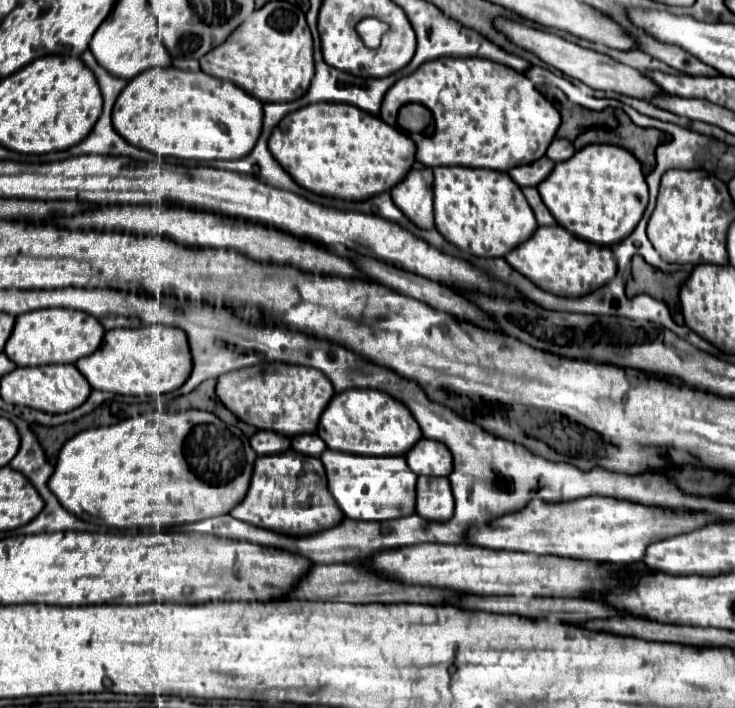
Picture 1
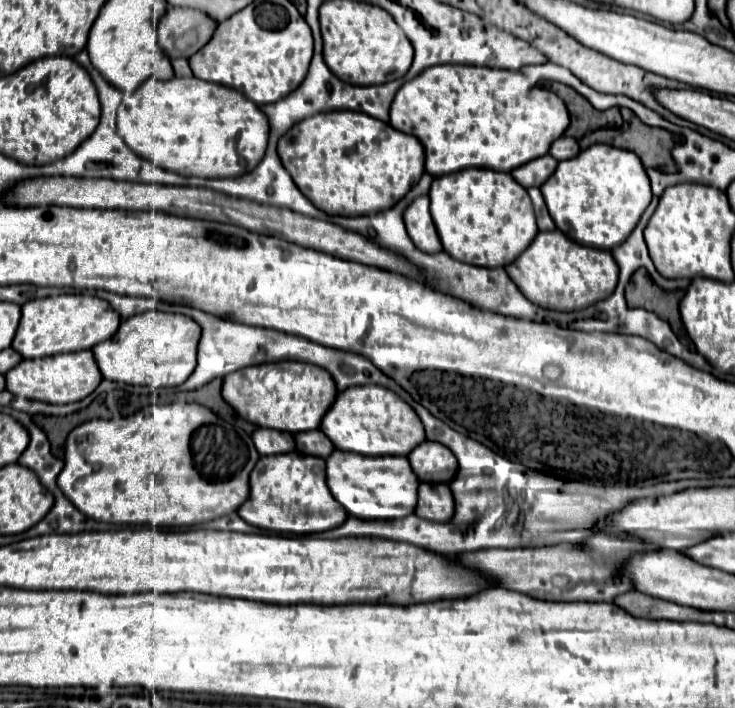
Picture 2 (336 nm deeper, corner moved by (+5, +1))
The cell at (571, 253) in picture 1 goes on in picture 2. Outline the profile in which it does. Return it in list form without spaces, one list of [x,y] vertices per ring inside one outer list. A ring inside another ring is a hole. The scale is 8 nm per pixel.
[[[561,230],[539,232],[535,240],[527,246],[527,250],[509,266],[505,266],[505,270],[509,278],[519,286],[519,290],[523,290],[527,298],[531,298],[531,302],[561,312],[583,310],[611,296],[619,276],[615,260],[607,250],[579,246],[577,242],[569,240]]]

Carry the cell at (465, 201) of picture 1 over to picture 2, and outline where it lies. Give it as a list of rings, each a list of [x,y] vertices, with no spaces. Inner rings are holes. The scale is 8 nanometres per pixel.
[[[465,168],[437,176],[429,190],[431,216],[443,250],[461,262],[497,268],[513,262],[537,234],[533,206],[527,190],[511,174],[485,168]]]

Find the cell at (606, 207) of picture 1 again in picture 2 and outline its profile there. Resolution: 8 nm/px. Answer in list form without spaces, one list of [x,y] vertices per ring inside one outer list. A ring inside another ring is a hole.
[[[593,144],[575,158],[559,162],[541,192],[551,218],[563,234],[579,244],[605,250],[627,240],[651,202],[649,178],[639,156],[607,144]]]

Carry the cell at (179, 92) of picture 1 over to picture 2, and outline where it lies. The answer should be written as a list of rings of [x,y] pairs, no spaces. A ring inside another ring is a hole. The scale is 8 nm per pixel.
[[[147,78],[139,90],[123,98],[117,130],[125,144],[141,158],[199,178],[239,176],[255,168],[267,148],[267,116],[245,94],[199,78]]]

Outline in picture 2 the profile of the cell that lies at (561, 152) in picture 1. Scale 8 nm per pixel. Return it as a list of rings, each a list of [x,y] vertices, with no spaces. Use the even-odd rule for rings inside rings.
[[[561,136],[559,140],[555,140],[555,142],[551,144],[549,154],[551,154],[553,158],[557,158],[557,160],[569,160],[569,158],[573,158],[573,156],[579,154],[579,144],[577,144],[575,138]]]

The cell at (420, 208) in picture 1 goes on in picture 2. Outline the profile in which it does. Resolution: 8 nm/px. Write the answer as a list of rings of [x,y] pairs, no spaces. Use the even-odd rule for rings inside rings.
[[[421,194],[417,196],[403,214],[407,234],[415,242],[415,246],[423,252],[435,252],[441,250],[441,240],[437,236],[435,224],[429,214],[429,196]]]

